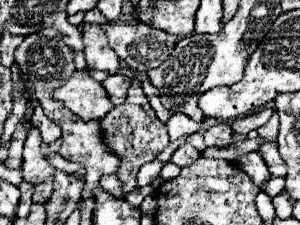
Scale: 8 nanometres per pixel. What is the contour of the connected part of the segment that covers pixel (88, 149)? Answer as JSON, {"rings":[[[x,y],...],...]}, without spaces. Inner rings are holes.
{"rings":[[[36,82],[34,84],[34,94],[36,94],[36,98],[38,98],[44,114],[62,128],[62,148],[60,148],[60,156],[66,158],[66,160],[72,160],[72,162],[80,162],[86,168],[86,184],[84,184],[82,196],[84,198],[90,198],[92,196],[90,190],[94,186],[98,186],[98,180],[104,174],[114,174],[118,170],[118,166],[120,166],[118,156],[106,144],[102,144],[100,122],[96,122],[96,120],[84,122],[76,114],[72,114],[68,108],[64,108],[58,100],[52,98],[52,84],[40,84],[40,82]]]}

